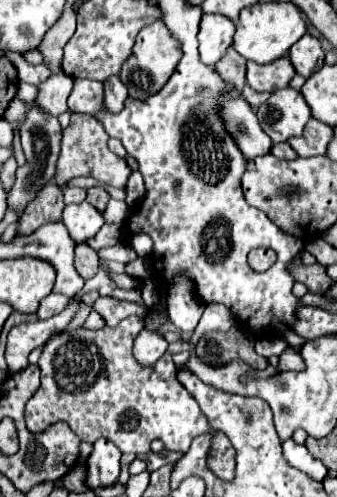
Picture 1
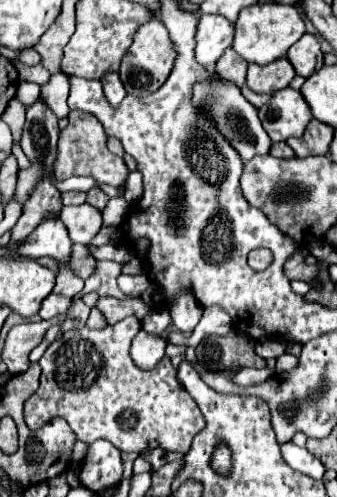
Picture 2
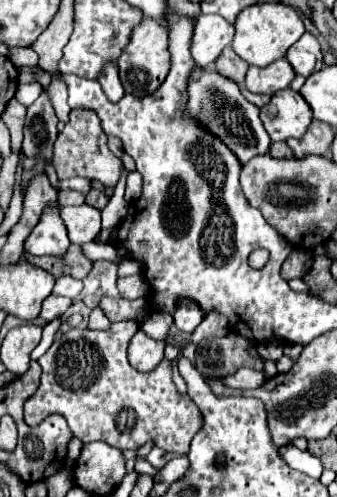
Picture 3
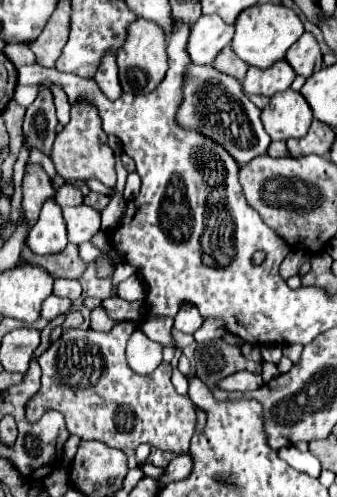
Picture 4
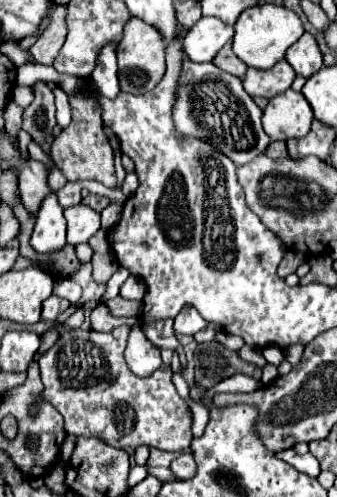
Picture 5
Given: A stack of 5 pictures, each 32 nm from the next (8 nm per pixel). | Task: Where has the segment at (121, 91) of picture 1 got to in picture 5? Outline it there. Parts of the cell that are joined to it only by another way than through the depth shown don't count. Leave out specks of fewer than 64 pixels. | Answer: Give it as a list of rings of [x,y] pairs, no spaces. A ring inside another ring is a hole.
[[[106,48],[100,52],[100,64],[96,64],[91,78],[99,92],[109,99],[114,99],[120,92],[116,80],[116,48]]]

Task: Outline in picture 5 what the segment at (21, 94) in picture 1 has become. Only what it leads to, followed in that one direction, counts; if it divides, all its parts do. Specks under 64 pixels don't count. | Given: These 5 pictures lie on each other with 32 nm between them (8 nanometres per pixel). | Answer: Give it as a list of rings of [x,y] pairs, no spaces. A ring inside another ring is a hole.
[[[16,86],[14,92],[12,92],[12,100],[14,100],[18,106],[26,108],[26,106],[30,106],[30,102],[34,100],[34,92],[32,92],[32,88],[28,88],[28,86]]]

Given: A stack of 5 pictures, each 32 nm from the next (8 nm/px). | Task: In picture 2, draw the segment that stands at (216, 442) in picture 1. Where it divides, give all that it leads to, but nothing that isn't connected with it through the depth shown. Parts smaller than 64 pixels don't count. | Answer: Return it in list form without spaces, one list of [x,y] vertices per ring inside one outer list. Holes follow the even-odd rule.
[[[223,442],[219,443],[212,456],[211,467],[218,474],[222,474],[222,476],[228,476],[230,470],[232,470],[232,456],[230,456],[228,446],[225,446]]]

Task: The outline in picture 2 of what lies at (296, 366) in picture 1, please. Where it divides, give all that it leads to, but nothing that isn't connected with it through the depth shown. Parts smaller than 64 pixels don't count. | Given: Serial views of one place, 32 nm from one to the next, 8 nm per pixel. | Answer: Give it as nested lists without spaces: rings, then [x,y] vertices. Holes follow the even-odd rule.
[[[284,352],[280,358],[278,358],[278,362],[276,362],[276,372],[286,372],[286,370],[294,370],[298,366],[298,356],[294,356],[294,354],[288,354],[288,352]]]

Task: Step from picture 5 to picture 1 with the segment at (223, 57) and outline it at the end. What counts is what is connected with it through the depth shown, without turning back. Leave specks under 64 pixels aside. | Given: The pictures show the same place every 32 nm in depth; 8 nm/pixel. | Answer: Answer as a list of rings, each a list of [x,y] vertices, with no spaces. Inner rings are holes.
[[[230,48],[214,68],[216,72],[220,72],[224,82],[232,84],[234,88],[238,88],[238,92],[242,92],[242,88],[246,86],[246,60],[234,48]]]

